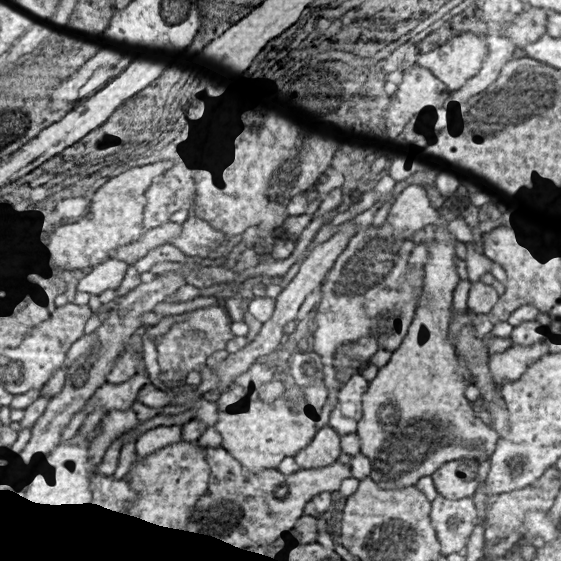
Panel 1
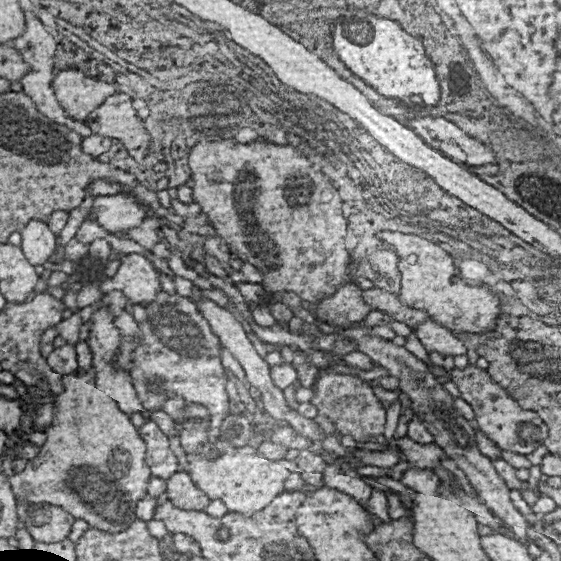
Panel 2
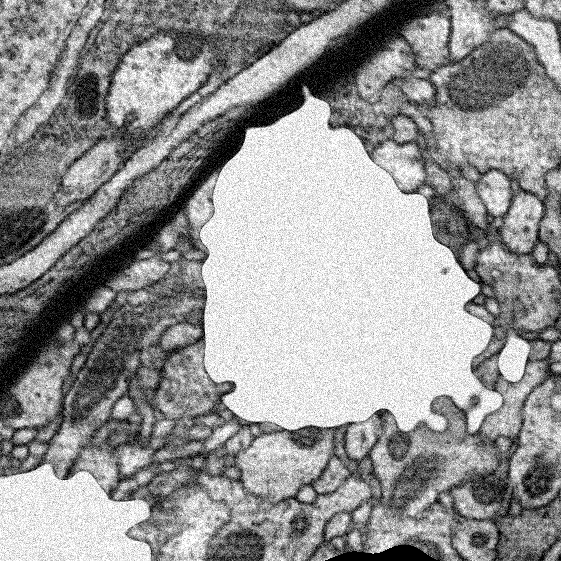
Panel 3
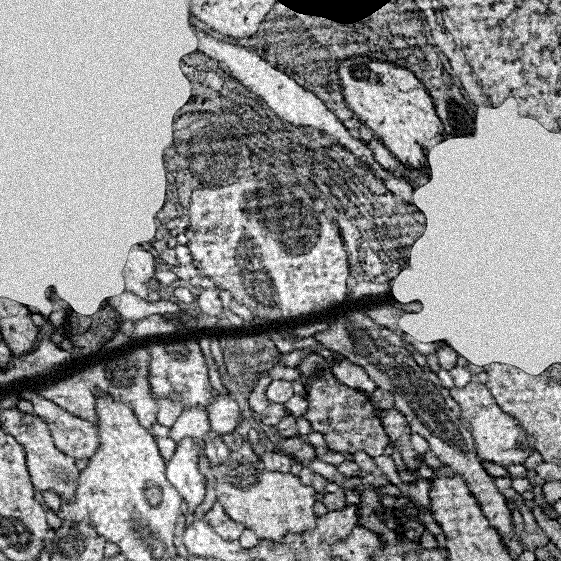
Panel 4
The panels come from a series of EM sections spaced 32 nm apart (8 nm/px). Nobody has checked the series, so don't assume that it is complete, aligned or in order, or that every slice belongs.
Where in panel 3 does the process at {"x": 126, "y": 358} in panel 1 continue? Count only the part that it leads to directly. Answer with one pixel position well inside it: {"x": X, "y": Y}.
{"x": 126, "y": 406}

